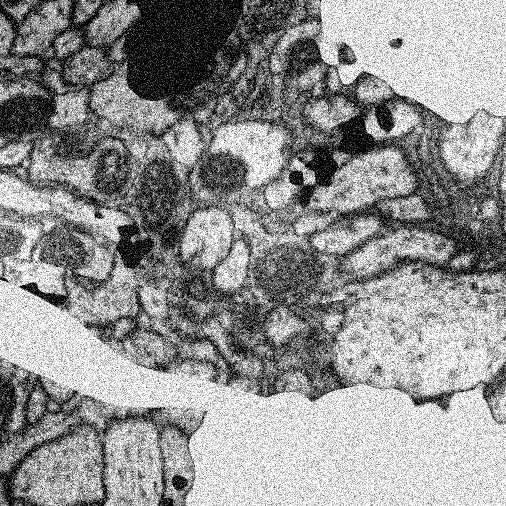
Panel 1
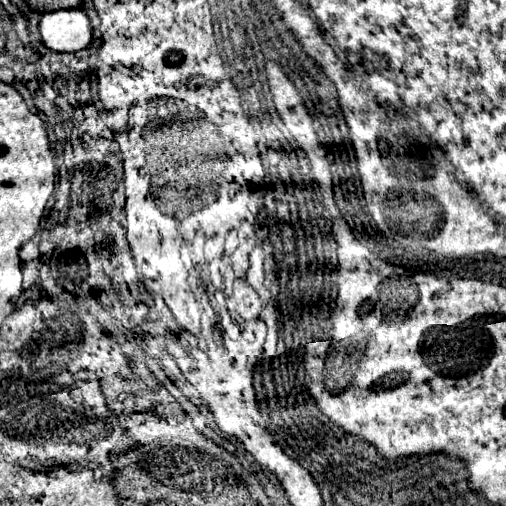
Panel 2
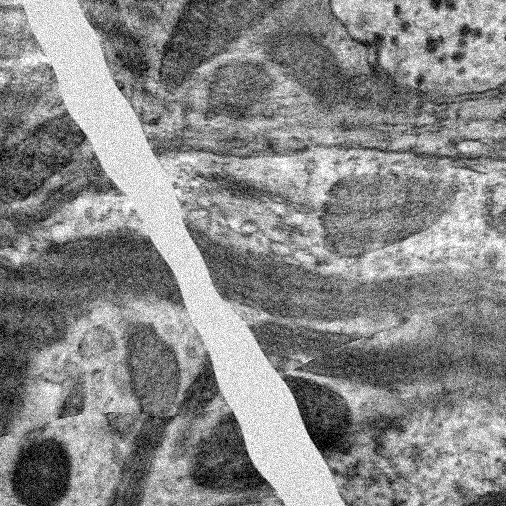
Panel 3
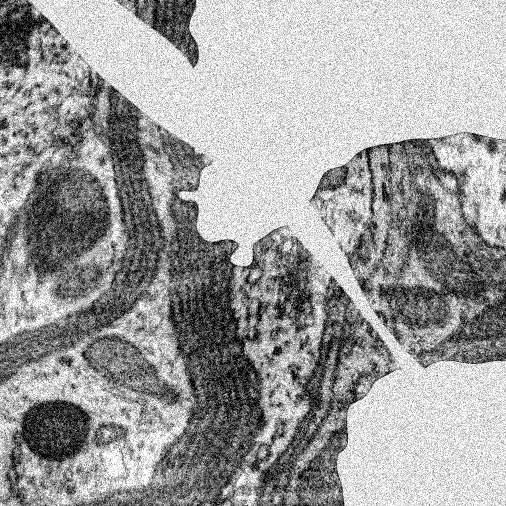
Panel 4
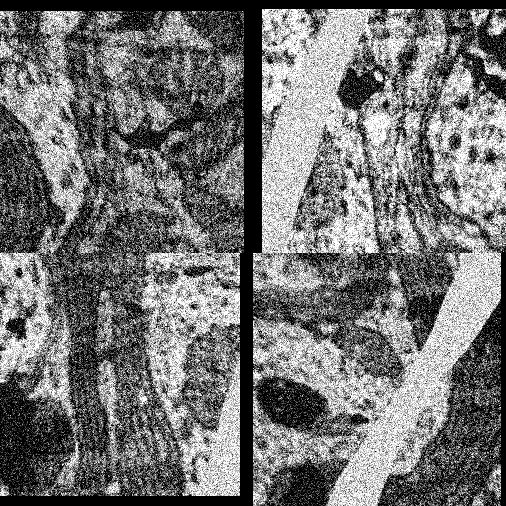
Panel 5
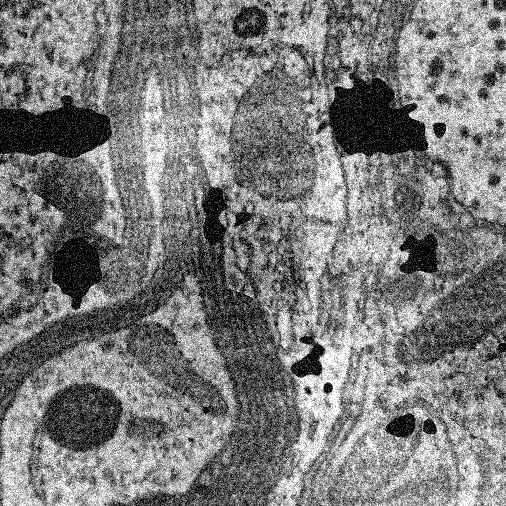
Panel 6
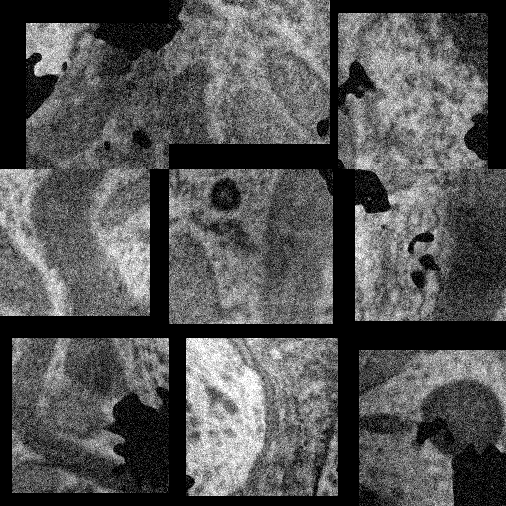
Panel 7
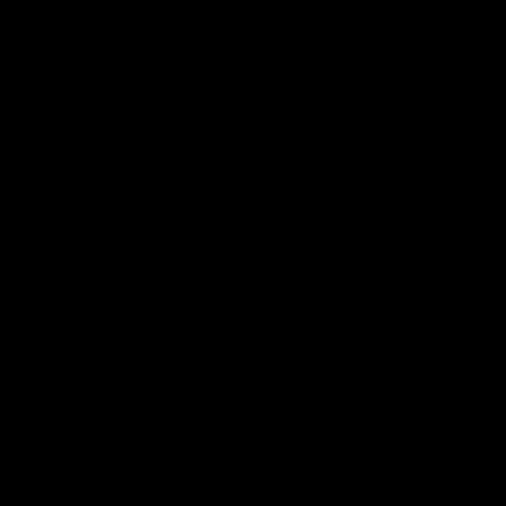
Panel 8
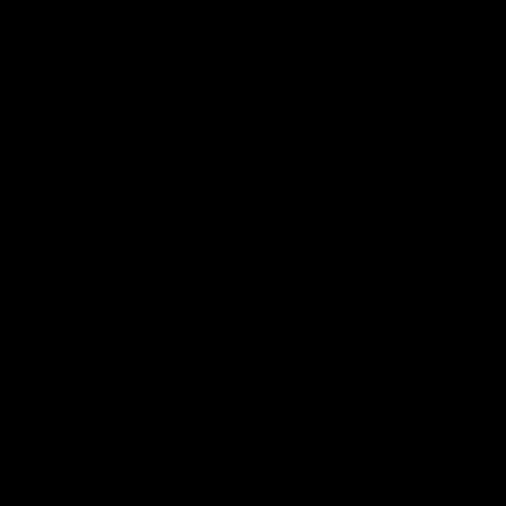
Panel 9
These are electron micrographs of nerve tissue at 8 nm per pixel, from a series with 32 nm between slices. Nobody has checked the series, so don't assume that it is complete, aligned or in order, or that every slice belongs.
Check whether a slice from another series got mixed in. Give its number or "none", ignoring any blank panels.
1

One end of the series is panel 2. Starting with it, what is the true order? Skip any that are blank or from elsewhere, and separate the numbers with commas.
2, 7, 6, 4, 3, 5

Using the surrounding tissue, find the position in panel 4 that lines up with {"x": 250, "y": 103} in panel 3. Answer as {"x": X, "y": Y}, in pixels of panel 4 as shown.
{"x": 401, "y": 292}

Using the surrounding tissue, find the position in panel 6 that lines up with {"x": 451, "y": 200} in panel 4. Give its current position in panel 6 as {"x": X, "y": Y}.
{"x": 436, "y": 184}

